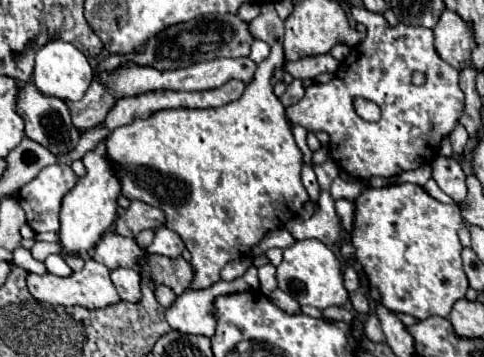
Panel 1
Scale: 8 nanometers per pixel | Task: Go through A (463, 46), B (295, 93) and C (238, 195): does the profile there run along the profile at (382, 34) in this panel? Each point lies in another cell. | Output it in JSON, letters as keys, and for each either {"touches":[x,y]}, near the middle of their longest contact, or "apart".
{"A":{"touches":[440,56]},"B":{"touches":[300,99]},"C":{"touches":[286,117]}}

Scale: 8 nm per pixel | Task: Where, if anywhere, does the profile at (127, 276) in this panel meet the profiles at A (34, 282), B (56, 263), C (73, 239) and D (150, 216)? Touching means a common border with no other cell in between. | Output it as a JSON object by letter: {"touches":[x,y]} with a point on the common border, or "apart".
{"A":{"touches":[114,285]},"B":"apart","C":"apart","D":"apart"}

